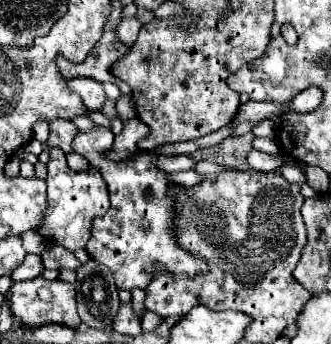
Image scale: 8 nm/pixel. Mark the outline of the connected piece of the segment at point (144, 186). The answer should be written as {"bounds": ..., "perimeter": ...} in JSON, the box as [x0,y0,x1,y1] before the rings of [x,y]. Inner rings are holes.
{"bounds":[74,127,206,291],"perimeter":[[[94,127],[92,131],[78,133],[74,139],[74,151],[84,155],[92,167],[98,167],[110,191],[108,213],[92,223],[92,239],[86,245],[88,255],[112,271],[118,289],[128,291],[134,287],[146,289],[152,281],[156,265],[162,265],[174,275],[206,273],[206,259],[182,249],[174,235],[176,213],[170,187],[176,187],[176,183],[166,171],[156,167],[158,153],[136,153],[134,159],[116,163],[106,157],[106,153],[112,149],[112,143],[114,133],[106,127]],[[118,197],[124,197],[124,201]]]}

